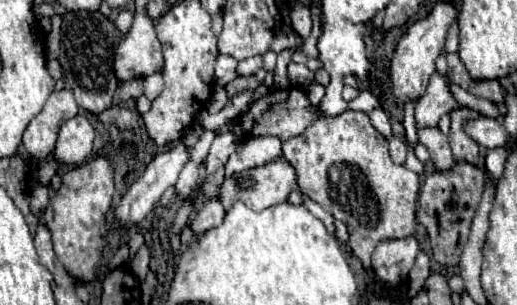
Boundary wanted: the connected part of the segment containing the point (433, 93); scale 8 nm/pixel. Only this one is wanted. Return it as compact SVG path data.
M439 73L431 75L429 87L423 97L419 97L419 103L415 103L415 119L421 127L437 125L439 117L445 113L451 113L459 103L453 99L445 77Z

